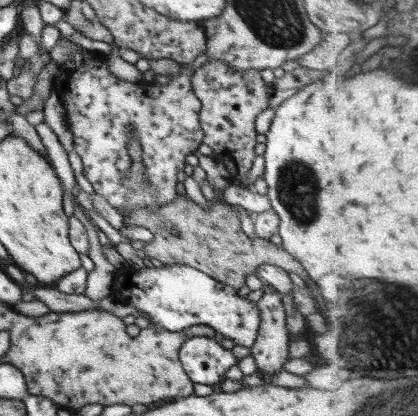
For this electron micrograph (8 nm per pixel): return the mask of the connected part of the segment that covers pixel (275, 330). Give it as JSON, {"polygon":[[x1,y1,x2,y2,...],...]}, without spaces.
{"polygon":[[264,280,262,289,264,294,256,303,261,312,261,325,250,347,250,355,255,359,259,374,267,378,283,371,283,365,290,359,291,337,287,331,282,295,275,289,271,291,271,286]]}

